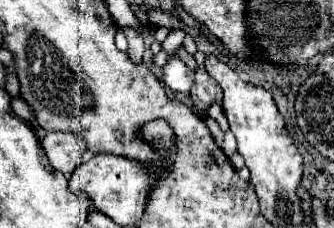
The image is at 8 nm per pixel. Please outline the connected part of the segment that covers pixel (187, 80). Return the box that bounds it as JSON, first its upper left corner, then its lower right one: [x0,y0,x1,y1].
[162,56,194,92]

